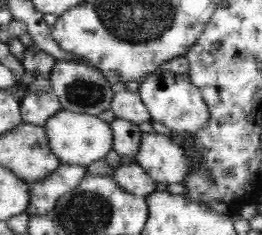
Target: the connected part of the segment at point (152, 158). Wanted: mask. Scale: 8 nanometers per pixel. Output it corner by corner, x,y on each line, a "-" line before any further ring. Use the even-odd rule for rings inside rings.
142,132
134,160
156,182
183,183
192,175
192,159
168,135

